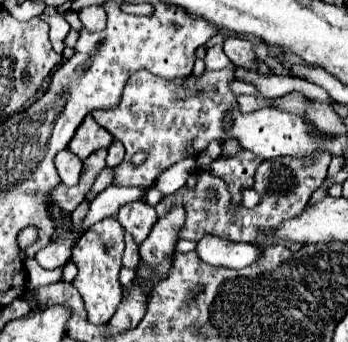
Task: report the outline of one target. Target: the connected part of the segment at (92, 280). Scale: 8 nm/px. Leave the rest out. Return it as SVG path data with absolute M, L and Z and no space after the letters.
M107 217L99 221L95 227L83 233L77 247L73 249L73 263L77 265L77 277L73 279L73 287L81 293L87 321L93 325L105 325L113 317L123 287L119 283L119 269L121 269L121 255L123 255L123 227L115 217Z

